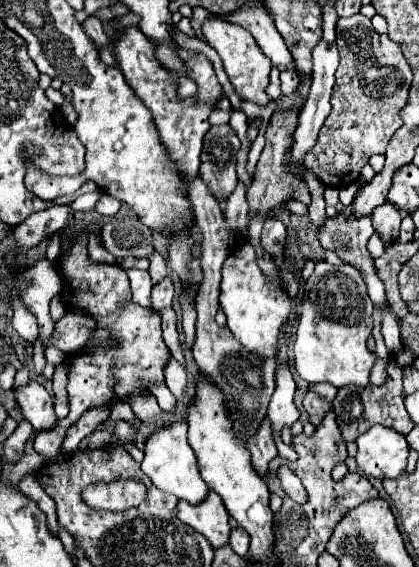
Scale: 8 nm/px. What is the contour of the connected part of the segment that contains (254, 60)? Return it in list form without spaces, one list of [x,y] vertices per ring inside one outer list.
[[[211,17],[203,23],[203,35],[205,41],[209,45],[213,45],[213,49],[217,49],[225,71],[229,75],[231,85],[235,87],[235,93],[243,99],[243,101],[251,101],[257,105],[267,105],[271,99],[267,95],[267,87],[269,87],[269,71],[271,71],[271,61],[263,55],[263,51],[257,47],[255,39],[239,25],[227,23],[221,17]]]

